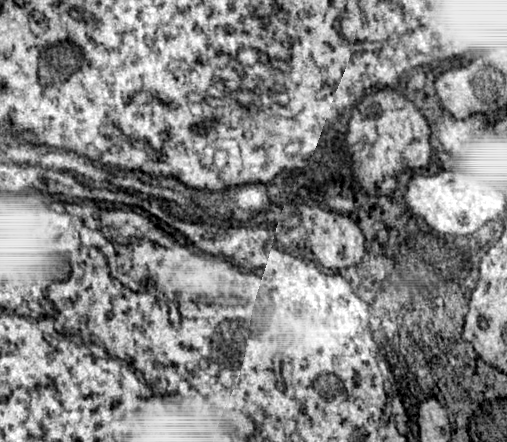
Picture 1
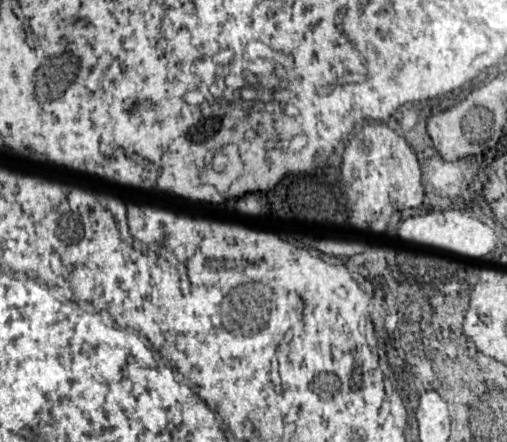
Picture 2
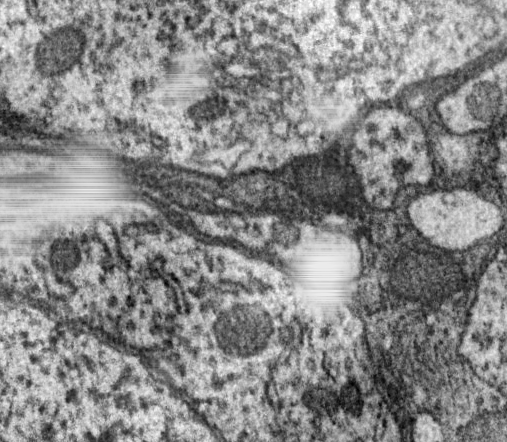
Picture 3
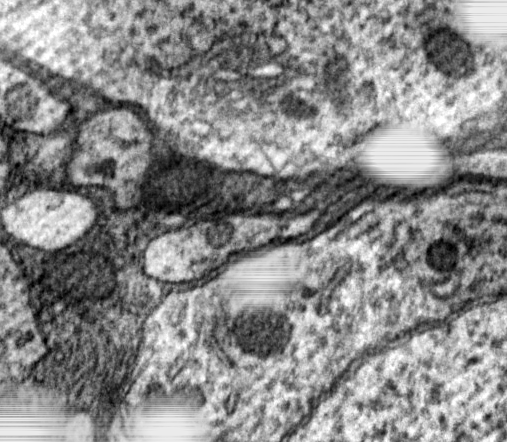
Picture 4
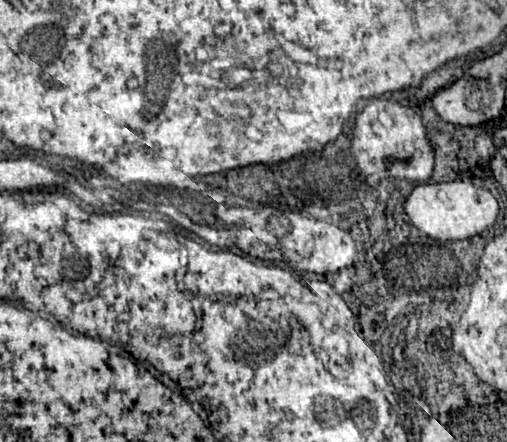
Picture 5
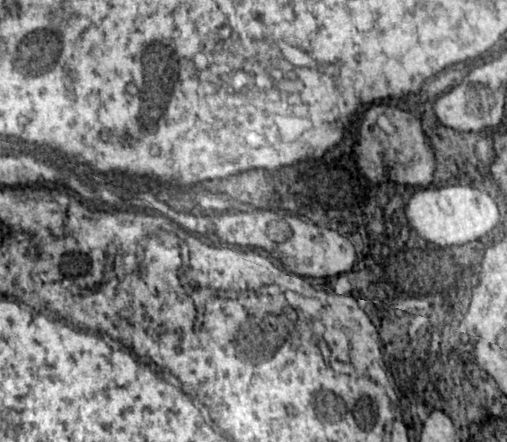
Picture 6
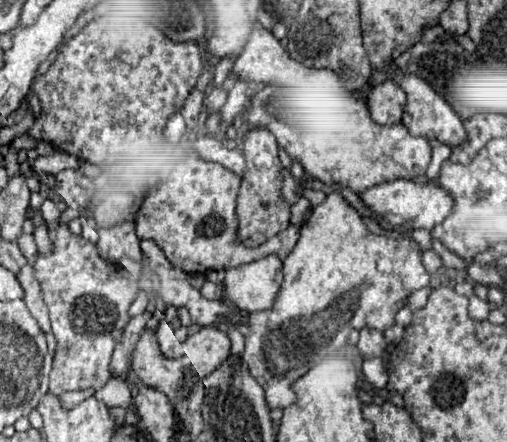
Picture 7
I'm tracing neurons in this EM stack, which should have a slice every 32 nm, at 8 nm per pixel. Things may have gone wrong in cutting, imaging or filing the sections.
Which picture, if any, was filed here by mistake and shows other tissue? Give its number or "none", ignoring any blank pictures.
7

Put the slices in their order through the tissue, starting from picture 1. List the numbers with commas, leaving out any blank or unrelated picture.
1, 2, 3, 4, 5, 6

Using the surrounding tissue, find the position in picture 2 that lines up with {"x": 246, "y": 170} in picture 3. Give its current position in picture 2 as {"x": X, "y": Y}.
{"x": 240, "y": 194}

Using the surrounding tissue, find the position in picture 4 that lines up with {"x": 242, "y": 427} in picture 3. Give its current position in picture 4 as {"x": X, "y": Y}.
{"x": 264, "y": 427}

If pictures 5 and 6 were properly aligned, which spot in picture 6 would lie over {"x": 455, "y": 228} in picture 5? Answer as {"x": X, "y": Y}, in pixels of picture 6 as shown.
{"x": 455, "y": 232}

